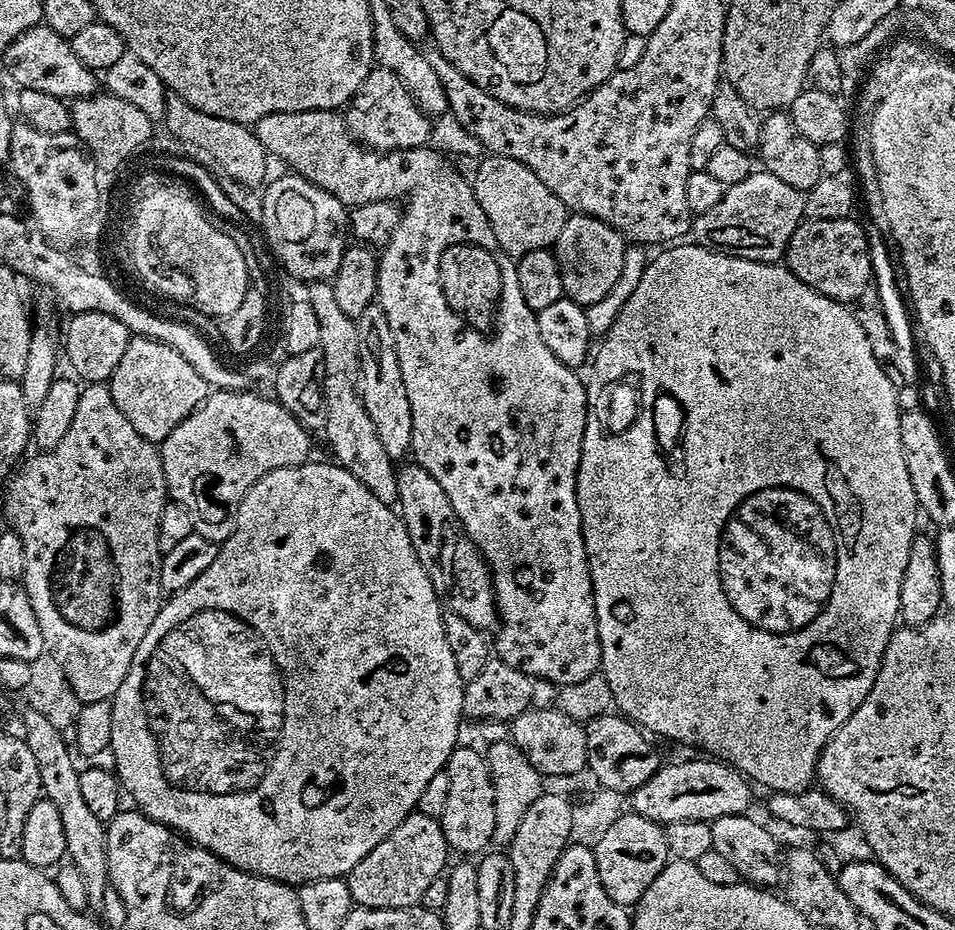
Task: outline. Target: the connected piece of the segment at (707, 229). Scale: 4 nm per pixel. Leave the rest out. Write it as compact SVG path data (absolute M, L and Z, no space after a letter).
M766 170L753 171L746 182L738 182L738 186L727 189L714 210L695 217L695 243L718 250L720 236L723 250L728 244L728 236L740 234L746 240L746 248L788 248L794 234L805 223L805 197L805 193L794 190L794 186L786 186L782 178L774 178Z

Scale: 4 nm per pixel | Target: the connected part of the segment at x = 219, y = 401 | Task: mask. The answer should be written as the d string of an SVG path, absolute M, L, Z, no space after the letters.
M252 390L213 391L204 407L197 409L162 445L168 495L175 503L192 511L196 534L212 540L216 545L223 545L232 537L236 515L240 513L246 494L250 494L250 490L254 490L254 486L258 486L266 474L274 474L274 470L301 468L309 463L313 459L311 439L313 437L308 429L303 428L275 399L255 396Z

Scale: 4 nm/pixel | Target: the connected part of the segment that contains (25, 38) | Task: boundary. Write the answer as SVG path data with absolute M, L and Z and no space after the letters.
M41 26L32 28L22 34L9 46L8 52L2 58L2 64L8 67L17 89L29 88L34 91L44 91L46 94L61 98L91 98L97 95L97 73L82 66L78 54L74 54L71 43L61 38L52 28Z

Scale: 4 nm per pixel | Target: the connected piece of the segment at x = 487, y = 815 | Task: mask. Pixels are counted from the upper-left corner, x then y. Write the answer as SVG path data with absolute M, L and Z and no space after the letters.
M457 747L448 760L450 792L446 812L439 822L444 827L449 849L470 858L470 850L477 854L487 853L496 839L496 791L485 753L464 747Z

